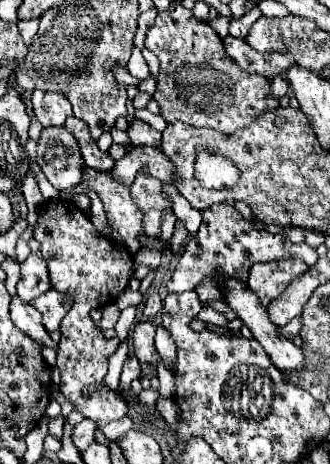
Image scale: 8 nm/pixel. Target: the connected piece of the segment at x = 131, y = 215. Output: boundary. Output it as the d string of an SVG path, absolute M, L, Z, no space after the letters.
M85 168L85 180L81 184L87 188L93 188L101 196L101 200L107 208L107 212L105 212L107 220L121 236L125 236L125 246L131 252L135 252L135 250L145 246L139 242L139 234L145 234L143 212L131 200L129 188L115 186L115 182L117 180L113 180L109 172Z

